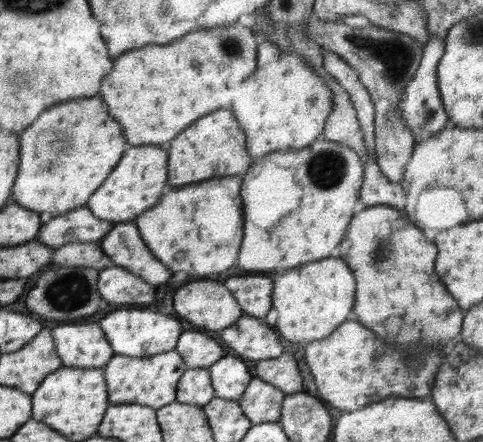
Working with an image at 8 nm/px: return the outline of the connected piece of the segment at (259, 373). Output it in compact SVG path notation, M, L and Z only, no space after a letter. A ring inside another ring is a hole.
M282 354L281 358L261 360L256 364L256 376L280 387L286 395L303 391L303 374L295 356Z

